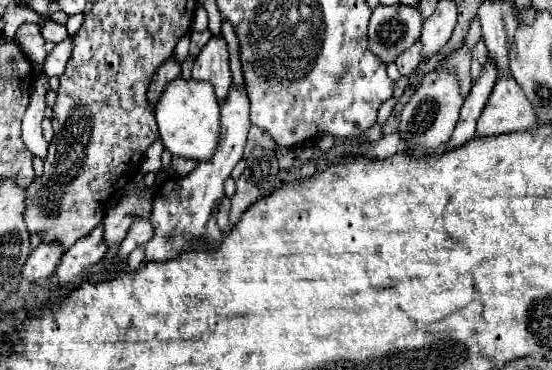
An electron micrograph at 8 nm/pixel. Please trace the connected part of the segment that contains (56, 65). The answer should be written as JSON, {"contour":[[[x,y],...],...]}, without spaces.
{"contour":[[[65,38],[63,42],[59,42],[53,52],[47,54],[45,62],[43,62],[43,74],[47,78],[51,76],[61,76],[65,72],[65,64],[71,56],[71,38]]]}

